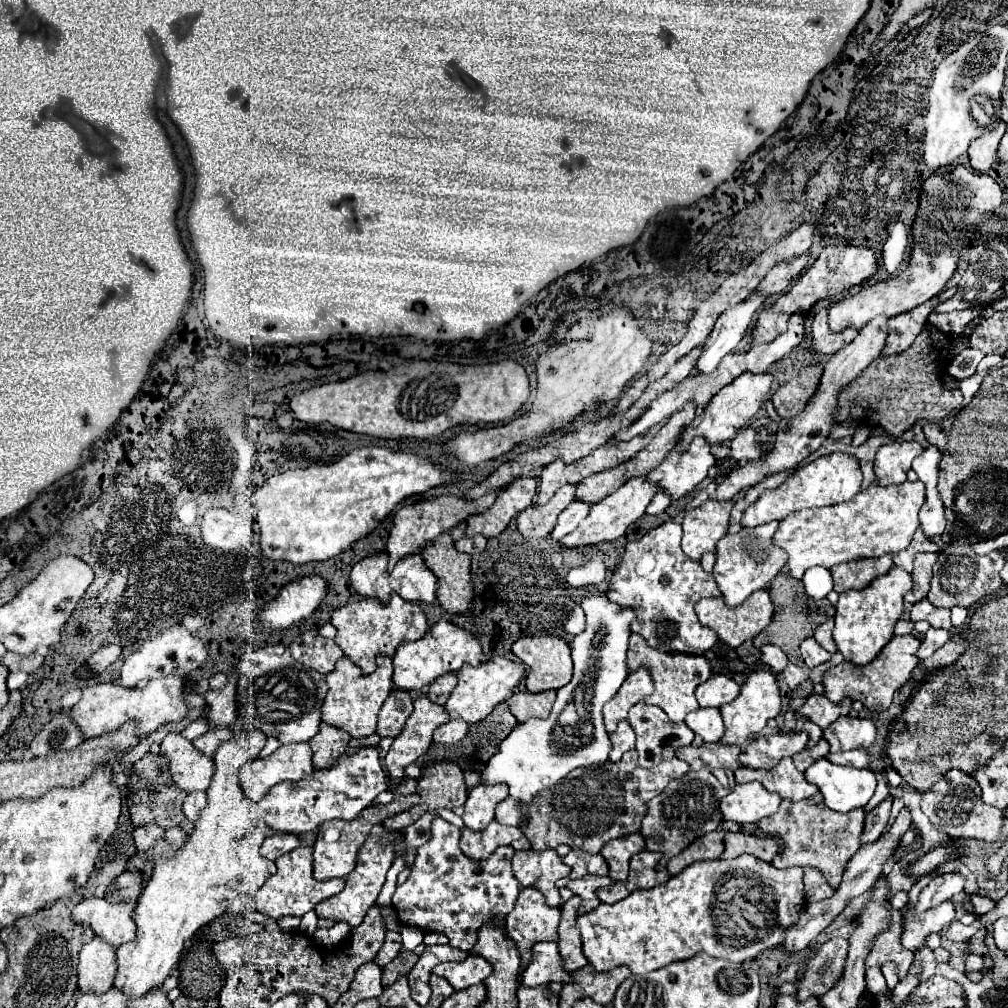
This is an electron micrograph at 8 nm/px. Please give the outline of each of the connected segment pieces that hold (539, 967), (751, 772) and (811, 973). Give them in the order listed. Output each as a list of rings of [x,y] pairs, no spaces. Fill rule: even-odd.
[[[535,943],[533,945],[533,957],[527,969],[521,975],[521,985],[525,987],[539,987],[545,983],[569,983],[571,975],[563,971],[561,959],[557,953],[557,943]]]
[[[789,757],[769,771],[739,767],[735,769],[735,781],[738,784],[759,781],[767,791],[775,791],[783,799],[789,799],[789,801],[801,801],[819,793],[819,787],[807,783],[803,779],[803,773],[793,765]]]
[[[843,937],[829,939],[819,947],[815,957],[809,959],[807,963],[805,977],[801,977],[799,981],[799,989],[795,993],[797,999],[803,1001],[811,995],[821,997],[835,985],[835,979],[839,979],[843,971],[847,947],[849,947],[849,941]]]

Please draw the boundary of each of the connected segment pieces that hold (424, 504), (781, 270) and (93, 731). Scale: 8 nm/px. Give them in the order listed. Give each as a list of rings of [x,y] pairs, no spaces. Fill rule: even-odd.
[[[493,489],[491,493],[483,495],[479,501],[467,501],[467,499],[455,497],[455,495],[441,495],[441,497],[431,497],[431,499],[417,501],[417,503],[401,507],[393,517],[393,529],[391,529],[391,535],[389,535],[389,541],[387,541],[389,567],[393,567],[403,555],[421,553],[423,545],[435,541],[443,531],[449,531],[459,521],[467,519],[467,515],[487,511],[495,503],[495,497],[497,497],[497,491]]]
[[[809,251],[801,253],[793,261],[779,263],[777,267],[771,269],[771,273],[763,279],[763,283],[759,283],[757,291],[767,293],[767,297],[777,295],[777,293],[783,293],[789,287],[789,283],[807,267],[807,259],[809,259]]]
[[[167,675],[161,679],[141,680],[141,686],[137,688],[145,689],[127,689],[115,683],[99,683],[93,687],[85,687],[81,693],[81,699],[77,705],[69,709],[71,717],[83,731],[83,735],[89,737],[99,737],[103,733],[111,733],[119,729],[123,723],[135,719],[139,721],[139,727],[136,738],[140,741],[151,733],[155,732],[159,725],[163,723],[173,723],[181,721],[187,717],[191,711],[187,699],[185,699],[185,679],[179,675]]]

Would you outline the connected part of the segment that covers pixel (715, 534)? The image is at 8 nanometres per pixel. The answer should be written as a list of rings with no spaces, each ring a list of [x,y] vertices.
[[[735,495],[731,501],[705,501],[703,505],[689,509],[683,517],[683,541],[681,549],[689,559],[699,561],[703,553],[715,553],[721,537],[729,529],[729,513],[739,501],[741,495]]]

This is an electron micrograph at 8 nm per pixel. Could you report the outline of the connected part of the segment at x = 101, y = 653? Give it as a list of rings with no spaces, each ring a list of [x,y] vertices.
[[[103,645],[103,647],[99,647],[99,649],[87,659],[87,665],[91,667],[91,671],[101,673],[101,671],[105,671],[113,661],[117,661],[119,655],[121,655],[121,647],[119,647],[119,645]]]

